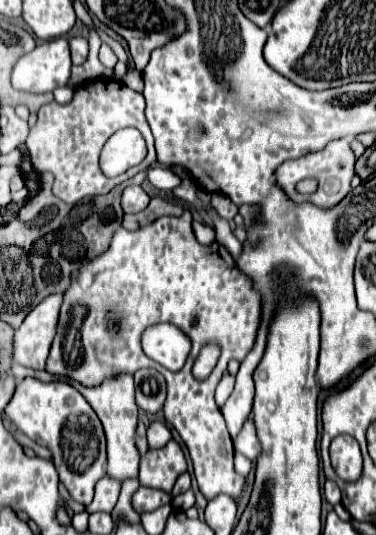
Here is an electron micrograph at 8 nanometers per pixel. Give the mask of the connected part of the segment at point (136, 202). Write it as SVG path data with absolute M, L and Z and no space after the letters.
M129 186L123 192L123 210L127 214L143 212L149 206L149 202L151 202L151 198L149 198L149 194L141 186Z

